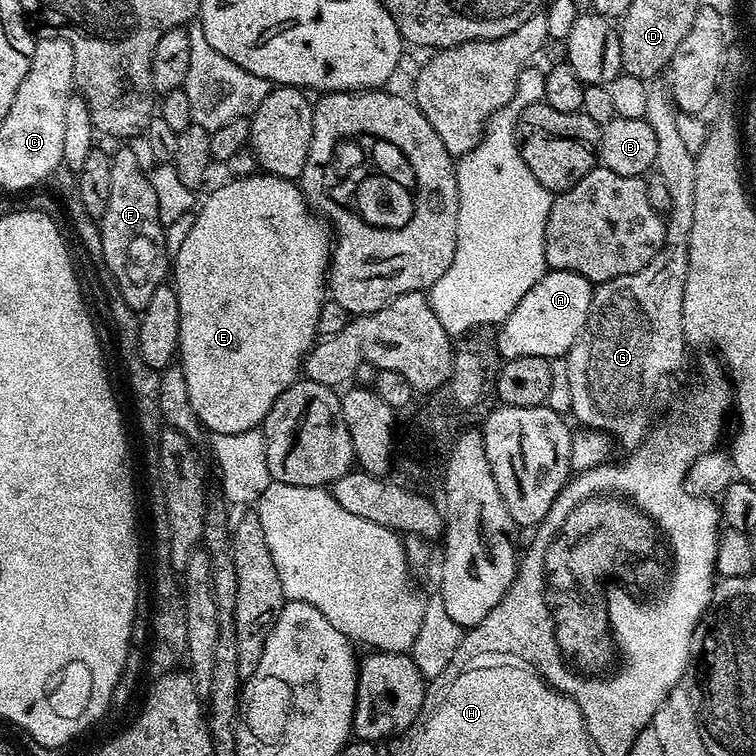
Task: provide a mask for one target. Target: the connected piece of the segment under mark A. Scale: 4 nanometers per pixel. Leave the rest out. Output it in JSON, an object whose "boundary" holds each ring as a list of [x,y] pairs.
{"boundary":[[[545,271],[542,279],[526,290],[522,302],[503,317],[504,325],[496,332],[496,348],[501,356],[505,361],[522,358],[523,355],[563,357],[572,349],[578,334],[582,334],[582,326],[586,326],[593,291],[592,281],[578,274]]]}

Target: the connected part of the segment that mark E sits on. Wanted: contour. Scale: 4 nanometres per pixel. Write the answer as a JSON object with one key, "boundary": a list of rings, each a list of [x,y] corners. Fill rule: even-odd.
{"boundary":[[[253,174],[242,178],[232,178],[229,184],[216,188],[199,205],[190,232],[182,243],[182,248],[174,255],[174,287],[180,311],[180,347],[178,363],[186,374],[186,390],[190,390],[190,406],[194,406],[201,425],[209,433],[238,434],[239,431],[259,429],[268,416],[272,403],[284,393],[301,375],[305,356],[313,344],[317,343],[318,312],[326,299],[326,277],[332,255],[333,237],[327,223],[310,207],[296,180],[281,176]]]}

